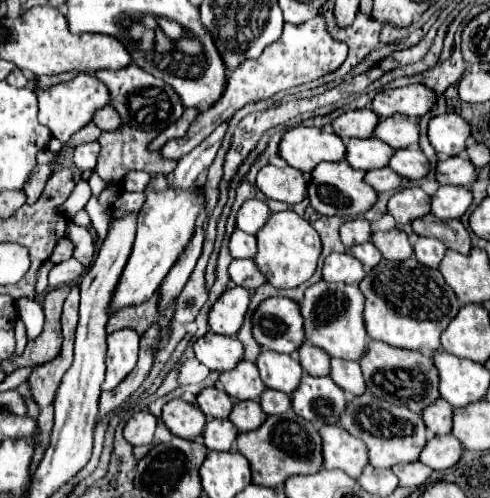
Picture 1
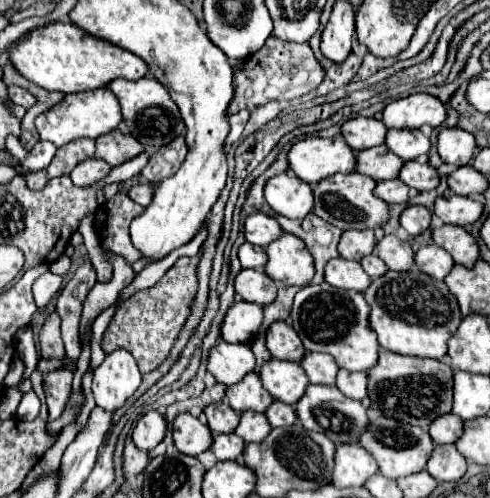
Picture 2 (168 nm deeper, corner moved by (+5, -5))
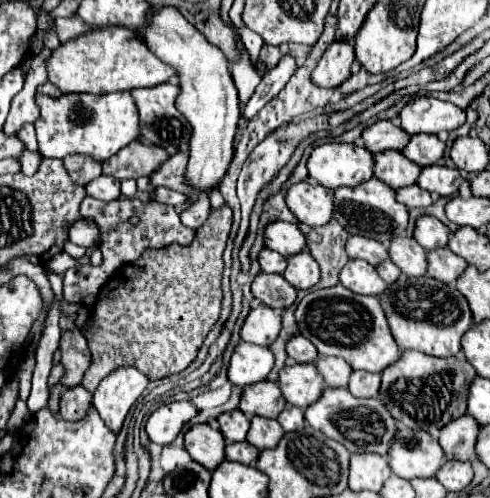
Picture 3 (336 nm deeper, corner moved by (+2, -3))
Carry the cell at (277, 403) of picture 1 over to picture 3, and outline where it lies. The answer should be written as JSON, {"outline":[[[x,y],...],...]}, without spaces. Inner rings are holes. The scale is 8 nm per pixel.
{"outline":[[[286,404],[282,416],[278,416],[278,422],[280,422],[280,426],[286,432],[290,432],[290,430],[302,430],[304,428],[304,412],[300,408],[296,408],[296,406]]]}

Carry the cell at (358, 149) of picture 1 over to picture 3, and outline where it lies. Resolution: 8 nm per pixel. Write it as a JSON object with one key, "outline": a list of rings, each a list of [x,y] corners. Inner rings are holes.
{"outline":[[[380,152],[380,154],[376,154],[374,176],[378,180],[386,182],[394,190],[416,184],[420,170],[422,168],[418,164],[414,164],[412,160],[406,160],[406,156],[402,152]]]}

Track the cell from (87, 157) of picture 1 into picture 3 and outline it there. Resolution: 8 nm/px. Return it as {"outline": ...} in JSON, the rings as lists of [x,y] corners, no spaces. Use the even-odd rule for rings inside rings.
{"outline":[[[100,176],[98,180],[92,180],[90,184],[86,184],[86,192],[88,192],[88,196],[102,200],[102,202],[114,202],[122,196],[120,182],[114,180],[112,176]]]}

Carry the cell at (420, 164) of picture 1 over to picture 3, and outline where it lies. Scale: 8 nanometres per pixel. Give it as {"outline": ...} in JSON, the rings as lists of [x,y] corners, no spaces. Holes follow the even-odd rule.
{"outline":[[[426,166],[422,168],[422,176],[418,178],[418,186],[422,190],[428,190],[430,194],[438,196],[452,196],[462,186],[464,178],[460,176],[460,170],[452,170],[446,166]]]}

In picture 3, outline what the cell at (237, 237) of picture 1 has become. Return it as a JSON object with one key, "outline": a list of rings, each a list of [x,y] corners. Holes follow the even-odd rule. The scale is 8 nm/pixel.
{"outline":[[[264,248],[260,252],[260,266],[264,272],[272,272],[272,274],[282,274],[286,270],[286,258],[270,248]]]}

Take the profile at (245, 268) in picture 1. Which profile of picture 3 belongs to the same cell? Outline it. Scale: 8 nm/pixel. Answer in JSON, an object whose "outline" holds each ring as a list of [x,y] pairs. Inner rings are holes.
{"outline":[[[260,272],[252,282],[252,294],[270,308],[288,308],[296,302],[296,290],[280,274]]]}

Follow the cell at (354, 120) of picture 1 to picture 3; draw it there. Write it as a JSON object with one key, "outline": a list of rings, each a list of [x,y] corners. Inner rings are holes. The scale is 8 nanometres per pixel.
{"outline":[[[378,120],[370,128],[364,130],[362,140],[366,148],[374,154],[384,152],[384,150],[398,150],[402,152],[406,144],[410,142],[410,134],[406,134],[400,126],[396,126],[390,120]]]}

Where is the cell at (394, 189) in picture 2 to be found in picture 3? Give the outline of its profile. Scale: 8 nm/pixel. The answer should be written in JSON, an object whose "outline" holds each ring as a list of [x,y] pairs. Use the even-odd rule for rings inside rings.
{"outline":[[[410,186],[410,188],[400,188],[396,190],[398,202],[402,202],[406,208],[426,208],[432,204],[432,196],[430,192],[422,190],[420,186]]]}

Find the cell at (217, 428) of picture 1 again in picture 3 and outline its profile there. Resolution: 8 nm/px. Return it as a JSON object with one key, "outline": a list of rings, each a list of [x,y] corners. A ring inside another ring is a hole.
{"outline":[[[234,442],[234,444],[226,446],[226,458],[234,460],[234,462],[252,464],[258,458],[258,454],[260,454],[260,450],[248,442]]]}

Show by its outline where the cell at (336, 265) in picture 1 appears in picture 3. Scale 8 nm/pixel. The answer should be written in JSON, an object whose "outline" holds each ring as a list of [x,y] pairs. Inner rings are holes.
{"outline":[[[350,260],[340,272],[340,282],[352,292],[368,296],[380,296],[388,286],[366,260]]]}

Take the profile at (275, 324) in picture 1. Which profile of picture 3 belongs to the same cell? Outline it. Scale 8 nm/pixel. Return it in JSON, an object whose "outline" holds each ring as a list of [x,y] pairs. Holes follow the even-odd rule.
{"outline":[[[294,336],[292,340],[288,340],[286,344],[286,352],[292,360],[306,364],[306,362],[314,362],[318,358],[318,350],[314,348],[314,344],[310,340],[306,340],[304,336]]]}

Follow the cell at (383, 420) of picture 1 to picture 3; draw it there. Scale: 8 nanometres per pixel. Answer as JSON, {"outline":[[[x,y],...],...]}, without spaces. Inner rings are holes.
{"outline":[[[400,426],[398,440],[390,446],[390,468],[396,476],[406,480],[434,478],[444,464],[444,452],[438,440],[424,430],[410,430]]]}

